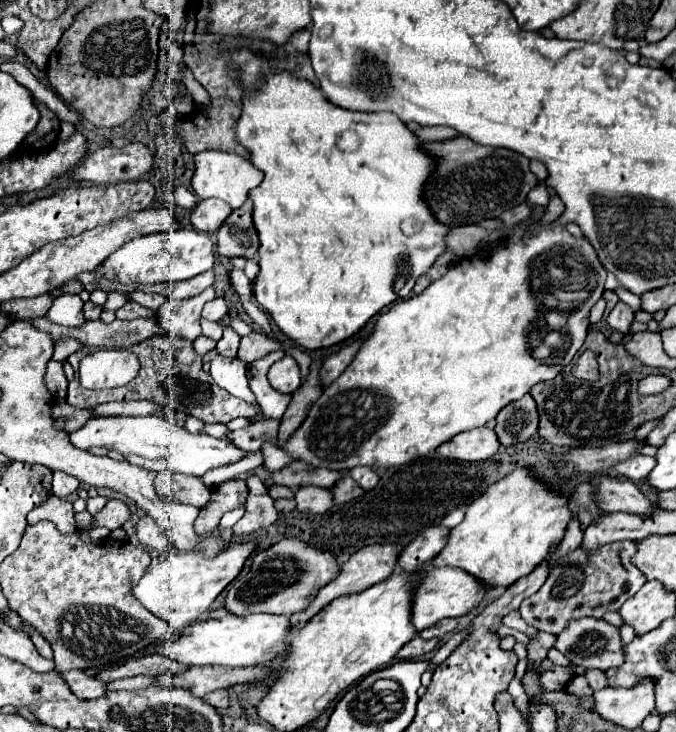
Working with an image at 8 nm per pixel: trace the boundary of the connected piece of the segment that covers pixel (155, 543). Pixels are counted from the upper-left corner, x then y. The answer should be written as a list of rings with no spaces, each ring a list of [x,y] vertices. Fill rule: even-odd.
[[[144,515],[144,517],[138,521],[136,531],[138,531],[138,539],[140,539],[142,545],[146,545],[146,547],[150,547],[150,549],[156,549],[158,553],[168,551],[168,547],[170,547],[168,535],[164,535],[164,531],[160,531],[160,525],[158,525],[152,517]]]

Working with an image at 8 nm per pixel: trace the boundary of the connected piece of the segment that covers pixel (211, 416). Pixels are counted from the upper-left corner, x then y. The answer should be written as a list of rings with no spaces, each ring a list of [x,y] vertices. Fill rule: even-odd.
[[[160,335],[160,337],[146,339],[138,343],[136,347],[132,347],[132,353],[136,353],[136,357],[140,359],[142,369],[138,377],[124,387],[110,389],[110,391],[90,391],[90,389],[84,389],[78,379],[74,379],[68,385],[68,403],[80,409],[92,409],[106,401],[148,399],[164,409],[186,411],[186,415],[192,415],[204,423],[228,423],[230,419],[236,419],[236,417],[252,417],[260,413],[260,407],[252,407],[246,401],[236,399],[228,395],[224,389],[216,387],[212,377],[204,373],[202,367],[198,369],[198,363],[176,363],[176,351],[172,343],[174,343],[172,339]],[[214,389],[216,389],[216,401],[214,401]]]

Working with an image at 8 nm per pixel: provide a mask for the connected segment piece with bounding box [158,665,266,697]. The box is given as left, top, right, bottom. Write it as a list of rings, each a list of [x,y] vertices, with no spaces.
[[[204,665],[204,667],[190,667],[182,673],[160,673],[158,685],[160,687],[176,687],[176,689],[188,689],[196,697],[204,697],[210,691],[216,689],[228,689],[236,683],[248,683],[258,681],[266,671],[262,667],[222,667],[222,665]]]

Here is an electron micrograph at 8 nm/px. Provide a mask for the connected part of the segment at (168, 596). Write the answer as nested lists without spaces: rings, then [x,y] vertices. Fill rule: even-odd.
[[[242,539],[230,543],[220,555],[204,557],[200,553],[174,553],[160,561],[156,567],[148,569],[146,575],[134,587],[136,599],[156,617],[164,619],[172,631],[182,631],[192,625],[202,613],[206,613],[212,601],[222,593],[222,589],[242,571],[244,561],[258,547],[256,539]]]

